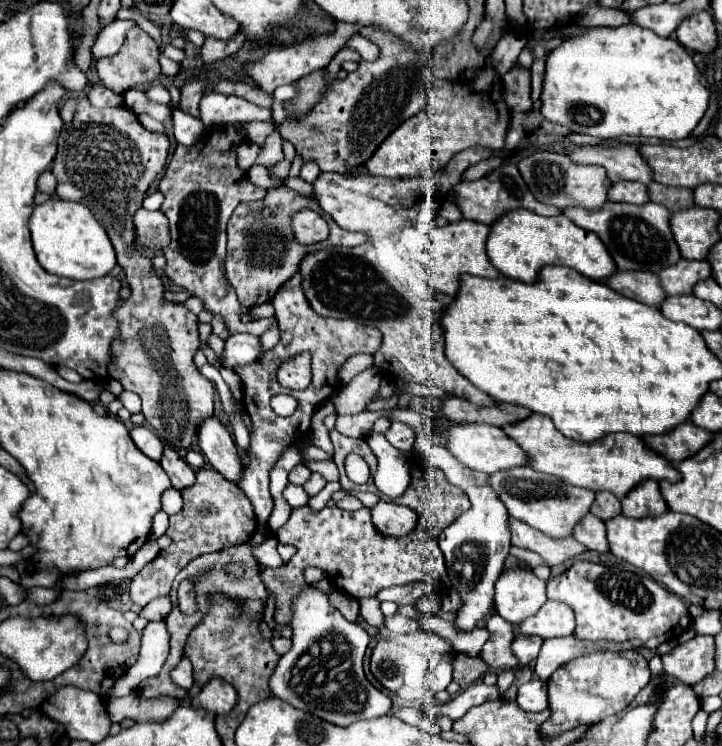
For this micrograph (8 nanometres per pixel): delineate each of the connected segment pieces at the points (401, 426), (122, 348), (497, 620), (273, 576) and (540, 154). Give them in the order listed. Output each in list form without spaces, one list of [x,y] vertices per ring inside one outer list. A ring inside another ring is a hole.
[[[392,421],[392,427],[386,431],[386,439],[400,451],[412,451],[416,445],[414,429],[400,421]]]
[[[82,97],[72,123],[66,123],[62,127],[58,153],[52,163],[52,173],[58,179],[56,195],[60,199],[84,203],[86,207],[90,207],[94,217],[102,223],[102,227],[110,235],[112,245],[116,249],[118,265],[124,269],[126,279],[132,289],[132,295],[114,309],[114,319],[120,327],[120,337],[114,339],[114,343],[112,343],[110,377],[120,381],[124,389],[138,393],[142,399],[142,413],[144,413],[146,421],[156,429],[158,437],[162,441],[168,441],[166,445],[174,447],[176,451],[184,451],[184,449],[190,449],[192,441],[196,439],[198,423],[202,419],[206,419],[214,409],[214,383],[208,381],[194,367],[194,361],[192,361],[194,353],[200,347],[198,329],[196,329],[198,317],[192,315],[184,305],[168,303],[162,299],[162,293],[164,293],[162,281],[154,273],[150,257],[136,249],[134,225],[132,225],[132,217],[134,217],[136,209],[142,205],[144,193],[148,191],[150,183],[158,177],[158,173],[166,165],[168,149],[170,149],[168,137],[162,133],[146,131],[142,127],[142,123],[138,121],[136,113],[130,111],[130,107],[120,105],[120,107],[96,109],[90,105],[88,97]]]
[[[494,613],[492,617],[488,617],[486,629],[490,631],[490,639],[484,645],[484,653],[480,653],[484,663],[494,671],[500,671],[506,667],[516,667],[518,659],[514,657],[514,653],[510,649],[510,643],[516,635],[514,627]]]
[[[336,429],[330,431],[330,439],[332,439],[334,451],[336,451],[334,463],[338,465],[338,471],[340,471],[342,489],[371,491],[379,495],[383,501],[394,501],[398,505],[412,507],[420,515],[420,521],[412,533],[408,533],[404,537],[388,537],[388,535],[382,535],[380,531],[376,531],[376,527],[372,525],[370,509],[342,511],[342,509],[324,507],[322,511],[312,511],[308,505],[294,509],[286,527],[278,529],[278,533],[276,533],[280,543],[288,543],[288,545],[296,547],[294,557],[278,569],[266,567],[264,571],[260,571],[260,579],[262,579],[264,587],[276,597],[276,605],[284,609],[284,613],[274,613],[274,623],[280,627],[288,625],[292,619],[292,609],[290,609],[292,597],[296,597],[296,593],[300,593],[302,587],[308,587],[308,581],[304,579],[304,569],[308,569],[308,567],[322,567],[322,571],[334,581],[336,589],[348,593],[354,599],[374,597],[380,589],[410,585],[416,581],[428,583],[432,587],[434,595],[438,595],[438,597],[450,589],[444,555],[438,547],[438,535],[442,533],[444,527],[454,523],[454,519],[458,519],[458,515],[462,515],[464,511],[470,509],[470,501],[466,499],[466,493],[460,491],[458,487],[450,485],[440,469],[436,469],[434,465],[430,465],[422,459],[422,467],[412,467],[412,481],[410,481],[410,487],[406,489],[406,493],[398,499],[390,499],[374,487],[372,479],[366,485],[356,485],[344,473],[346,455],[358,453],[366,459],[366,463],[370,465],[370,473],[374,477],[376,457],[370,451],[368,443],[364,443],[366,439],[362,439],[362,437],[350,439],[350,437],[340,435]],[[412,485],[420,485],[422,491],[412,491]],[[446,507],[450,509],[450,513]]]
[[[536,151],[524,157],[518,163],[520,175],[524,183],[530,187],[530,193],[546,205],[554,205],[558,209],[566,207],[584,207],[598,209],[606,201],[606,191],[610,187],[610,179],[606,177],[604,167],[600,165],[576,165],[566,155],[554,151]]]

